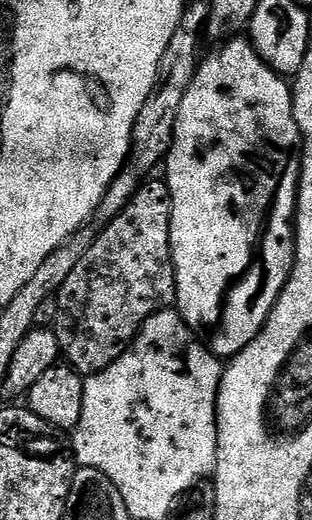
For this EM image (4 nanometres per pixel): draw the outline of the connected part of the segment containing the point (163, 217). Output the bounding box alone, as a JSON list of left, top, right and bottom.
[54,181,176,376]

